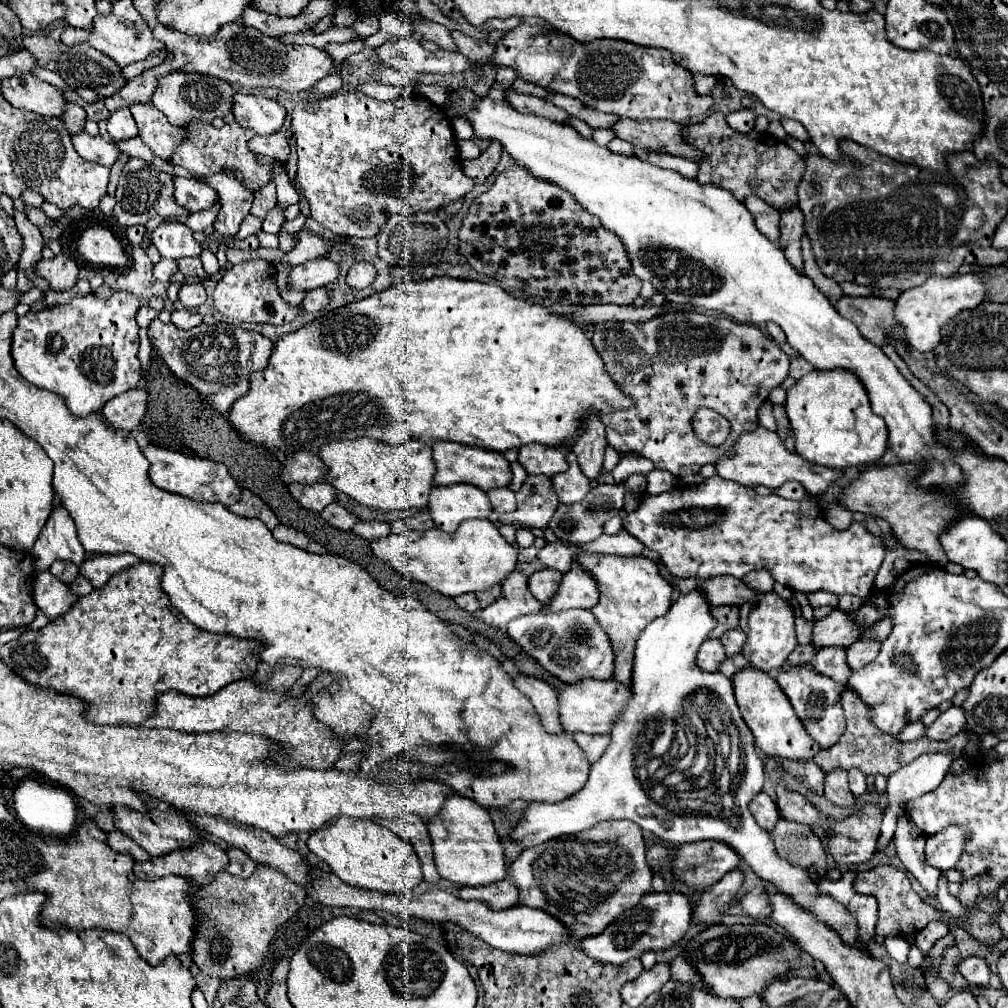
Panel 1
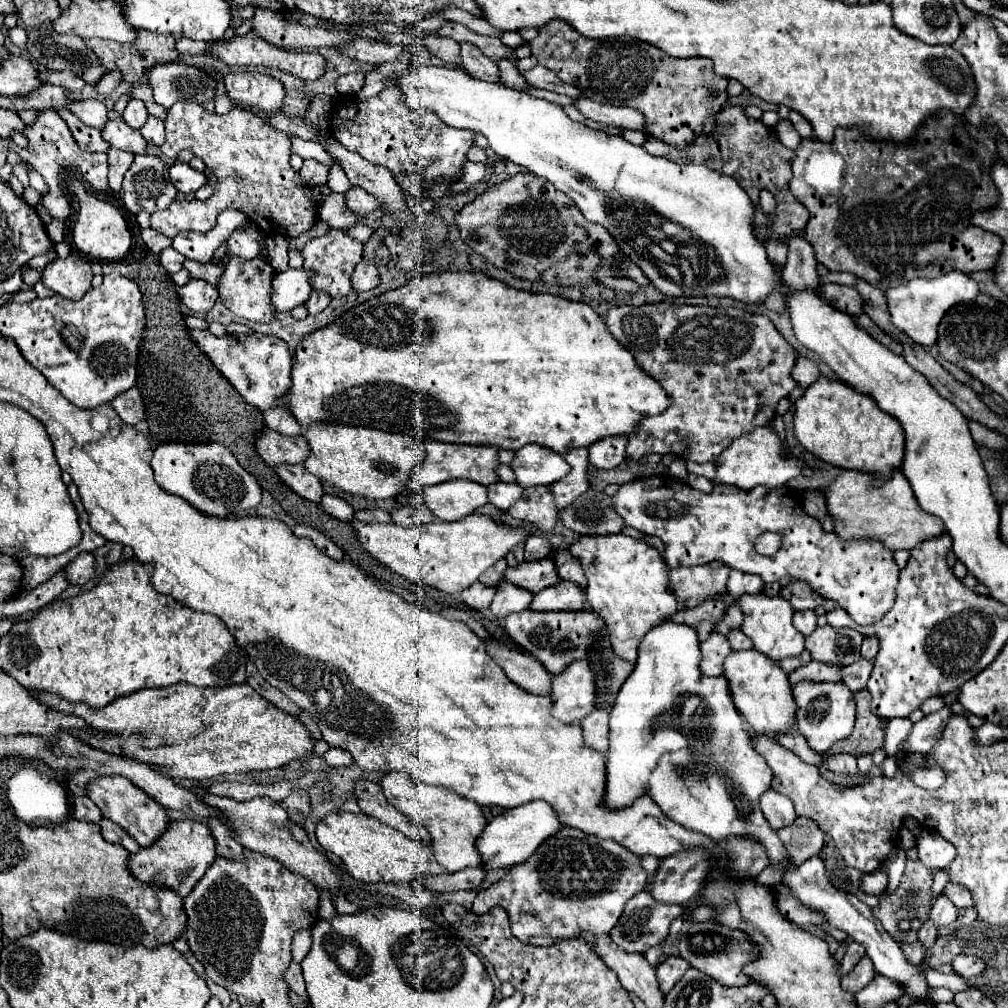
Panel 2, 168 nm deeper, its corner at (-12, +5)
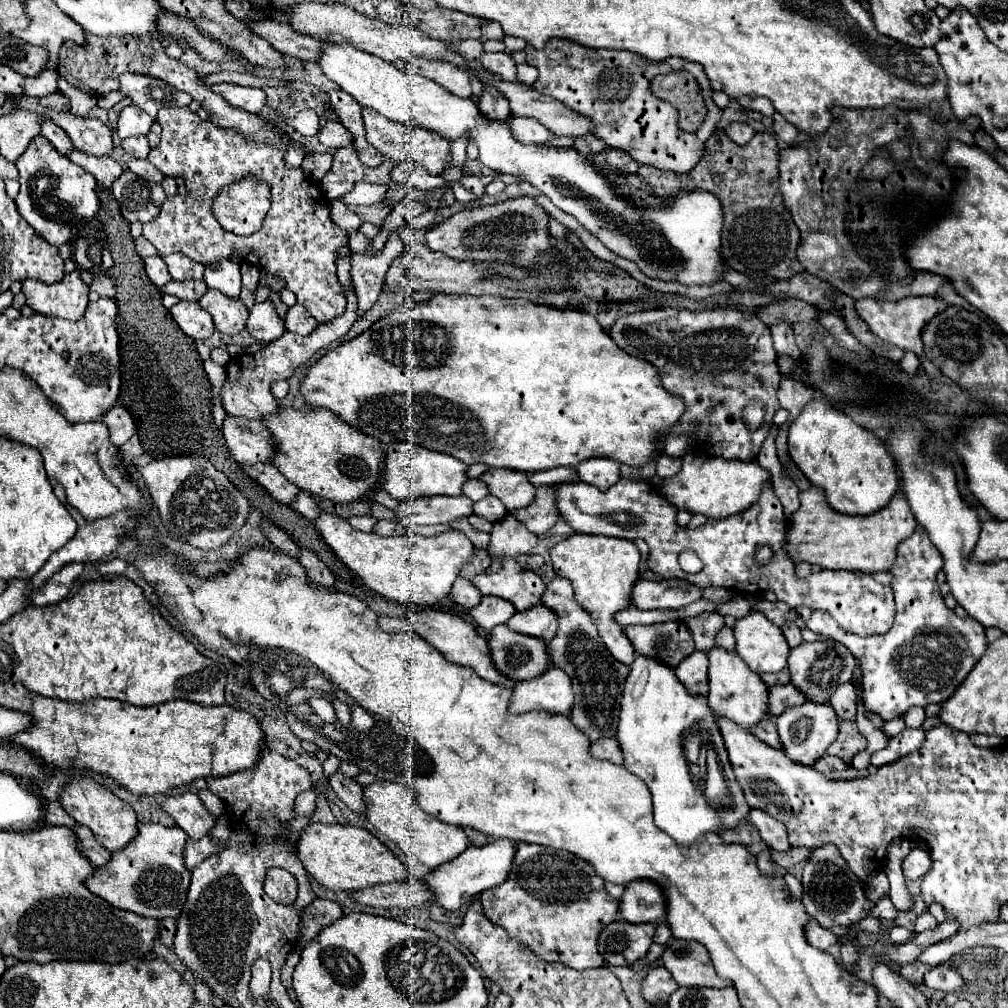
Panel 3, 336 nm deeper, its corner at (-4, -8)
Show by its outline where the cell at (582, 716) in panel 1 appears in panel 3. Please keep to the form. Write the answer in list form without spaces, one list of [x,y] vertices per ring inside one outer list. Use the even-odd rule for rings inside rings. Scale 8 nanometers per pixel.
[[[550,666],[542,676],[516,684],[508,710],[512,714],[544,712],[570,716],[572,706],[574,690],[570,684],[570,676],[566,676],[562,668]]]

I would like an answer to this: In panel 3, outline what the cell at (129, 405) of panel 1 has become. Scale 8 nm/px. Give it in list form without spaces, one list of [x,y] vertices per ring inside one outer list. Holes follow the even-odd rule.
[[[116,404],[102,418],[102,422],[108,426],[108,430],[110,430],[110,442],[114,442],[114,446],[122,446],[136,432],[134,420],[130,418],[128,410],[124,406],[120,406],[120,404]]]

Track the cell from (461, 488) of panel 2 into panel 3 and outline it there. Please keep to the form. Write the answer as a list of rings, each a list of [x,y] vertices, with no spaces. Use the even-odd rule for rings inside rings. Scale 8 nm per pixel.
[[[430,496],[422,500],[400,502],[396,516],[406,528],[416,524],[450,524],[454,520],[468,518],[472,514],[472,506],[474,502],[466,496]]]

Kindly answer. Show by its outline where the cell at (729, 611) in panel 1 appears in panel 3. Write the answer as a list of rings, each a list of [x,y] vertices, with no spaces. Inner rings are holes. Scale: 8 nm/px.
[[[682,620],[652,626],[630,626],[626,628],[626,636],[630,636],[636,652],[650,658],[660,656],[660,660],[672,668],[694,652],[692,634]]]

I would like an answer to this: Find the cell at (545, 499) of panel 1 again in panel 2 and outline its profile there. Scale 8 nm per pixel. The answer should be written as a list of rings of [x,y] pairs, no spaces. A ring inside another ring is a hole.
[[[528,487],[522,493],[522,499],[514,503],[508,511],[510,517],[526,521],[540,531],[552,531],[558,521],[558,509],[548,487]]]

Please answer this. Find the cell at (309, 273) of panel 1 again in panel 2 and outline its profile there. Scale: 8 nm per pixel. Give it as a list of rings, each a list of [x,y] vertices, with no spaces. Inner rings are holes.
[[[288,269],[284,273],[276,273],[272,281],[272,293],[270,293],[270,303],[276,313],[288,313],[296,305],[302,305],[310,293],[312,287],[308,283],[310,279],[308,269]]]

